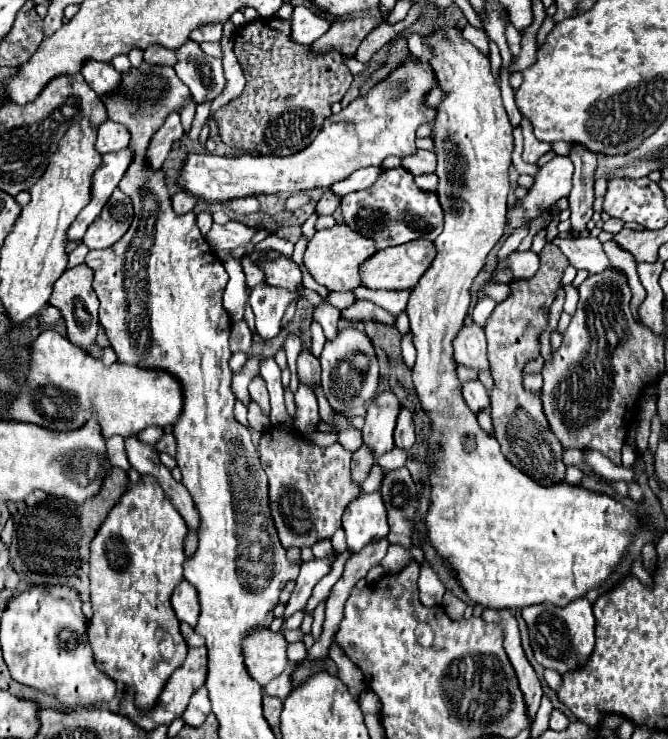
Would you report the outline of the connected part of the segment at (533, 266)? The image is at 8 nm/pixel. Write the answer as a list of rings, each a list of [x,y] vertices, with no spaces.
[[[531,249],[529,251],[513,251],[509,257],[505,257],[497,263],[495,273],[505,271],[505,269],[512,271],[514,278],[517,280],[531,279],[539,269],[539,257]]]

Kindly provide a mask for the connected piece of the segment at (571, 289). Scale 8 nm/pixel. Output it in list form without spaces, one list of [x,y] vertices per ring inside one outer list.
[[[571,283],[563,285],[563,289],[565,289],[565,307],[563,307],[563,311],[567,311],[569,315],[573,315],[575,307],[577,307],[577,301],[579,301],[579,291]]]

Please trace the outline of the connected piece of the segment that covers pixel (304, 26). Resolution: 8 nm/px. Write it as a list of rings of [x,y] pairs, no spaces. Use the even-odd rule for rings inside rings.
[[[305,5],[295,7],[291,17],[291,41],[297,45],[311,45],[329,29],[329,21],[311,13]]]

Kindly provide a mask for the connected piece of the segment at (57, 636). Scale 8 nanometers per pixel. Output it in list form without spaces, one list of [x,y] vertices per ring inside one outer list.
[[[39,585],[13,597],[1,619],[1,647],[15,681],[53,697],[63,707],[87,707],[115,697],[115,681],[95,667],[87,641],[87,619],[73,587]]]

